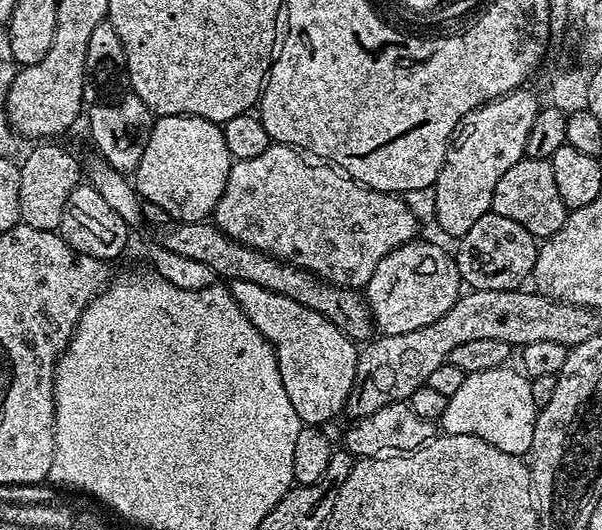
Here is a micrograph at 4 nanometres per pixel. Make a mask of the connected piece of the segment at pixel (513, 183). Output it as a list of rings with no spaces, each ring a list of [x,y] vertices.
[[[520,159],[495,185],[491,208],[499,217],[511,217],[519,221],[538,240],[544,241],[554,235],[565,223],[567,208],[563,197],[559,197],[559,188],[555,186],[555,172],[547,159]]]

